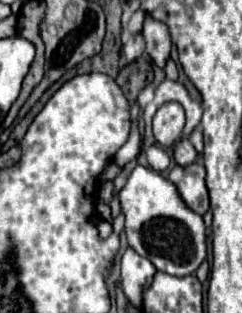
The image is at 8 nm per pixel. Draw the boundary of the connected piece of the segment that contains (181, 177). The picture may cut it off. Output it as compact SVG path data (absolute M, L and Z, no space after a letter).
M194 162L188 166L174 166L168 176L168 180L176 186L184 204L200 216L204 216L204 212L208 212L210 208L204 176L206 172L204 172L202 162Z

